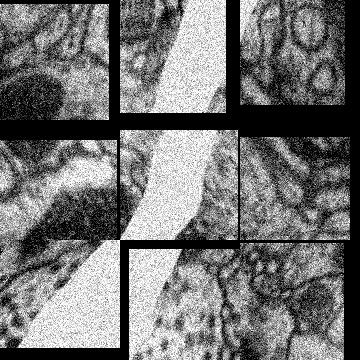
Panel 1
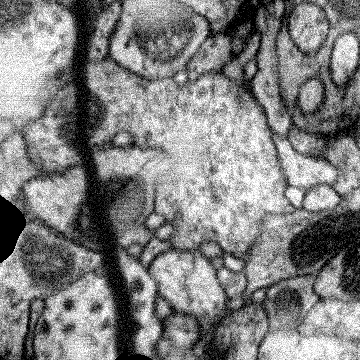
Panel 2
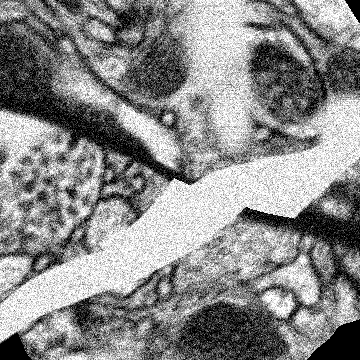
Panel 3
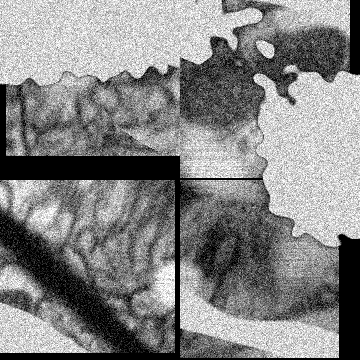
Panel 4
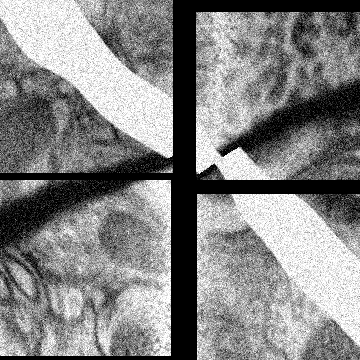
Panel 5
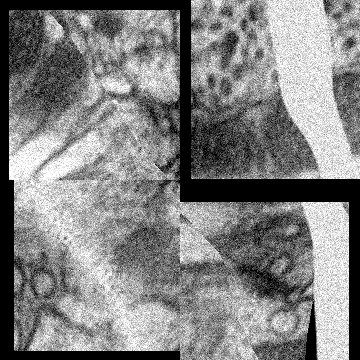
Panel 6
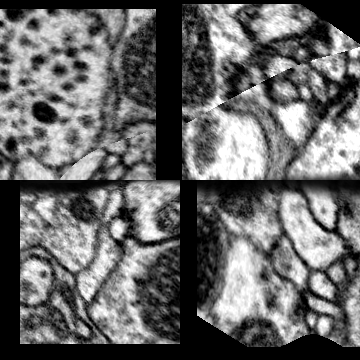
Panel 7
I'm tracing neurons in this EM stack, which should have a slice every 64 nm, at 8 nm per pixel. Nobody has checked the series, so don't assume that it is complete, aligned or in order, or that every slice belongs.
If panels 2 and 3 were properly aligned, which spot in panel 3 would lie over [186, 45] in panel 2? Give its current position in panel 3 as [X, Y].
[292, 123]

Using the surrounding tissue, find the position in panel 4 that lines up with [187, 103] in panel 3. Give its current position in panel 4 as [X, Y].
[330, 276]

